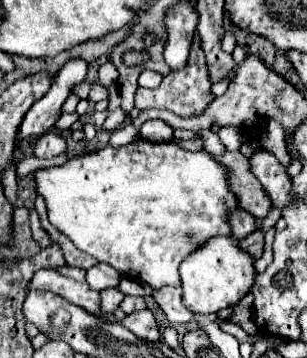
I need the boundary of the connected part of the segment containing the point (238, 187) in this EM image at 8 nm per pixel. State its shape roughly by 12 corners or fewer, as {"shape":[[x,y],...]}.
{"shape":[[240,151],[216,159],[230,169],[240,207],[258,219],[272,201]]}

